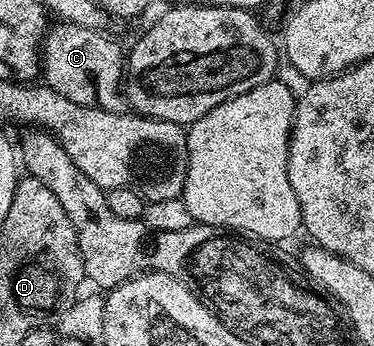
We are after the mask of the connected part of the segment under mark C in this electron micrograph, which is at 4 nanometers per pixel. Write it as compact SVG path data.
M55 23L48 28L41 46L41 77L47 88L65 95L73 103L120 112L125 105L121 74L125 69L125 49L106 32L89 27Z

